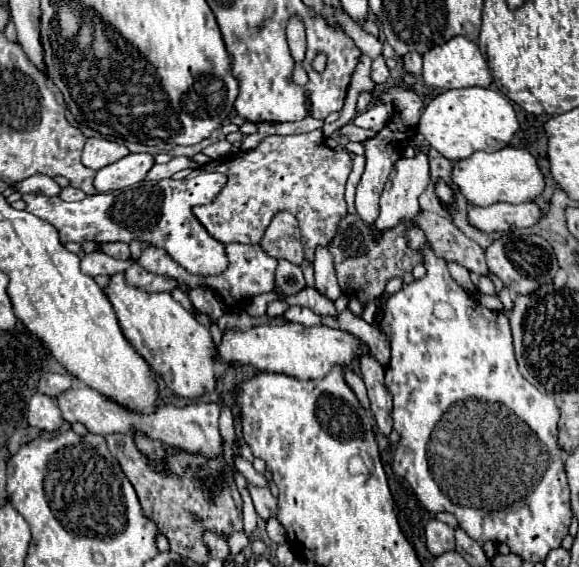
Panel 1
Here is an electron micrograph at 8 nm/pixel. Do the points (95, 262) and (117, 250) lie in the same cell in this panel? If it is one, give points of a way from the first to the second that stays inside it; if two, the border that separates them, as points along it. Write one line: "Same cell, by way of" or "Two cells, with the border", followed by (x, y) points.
Two cells, with the border (99, 250), (113, 257), (114, 260), (129, 260), (129, 257), (131, 256)

